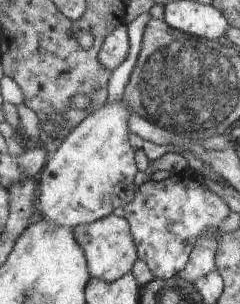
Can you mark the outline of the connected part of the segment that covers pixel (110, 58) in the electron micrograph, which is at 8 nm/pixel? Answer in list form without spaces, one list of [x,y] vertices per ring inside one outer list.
[[[128,25],[118,26],[111,34],[106,36],[99,53],[101,64],[112,70],[121,66],[127,60],[130,53],[130,36]]]

